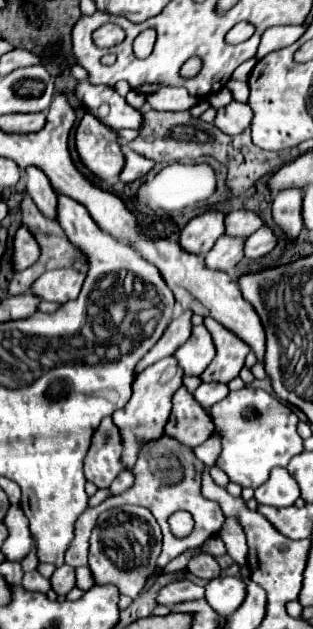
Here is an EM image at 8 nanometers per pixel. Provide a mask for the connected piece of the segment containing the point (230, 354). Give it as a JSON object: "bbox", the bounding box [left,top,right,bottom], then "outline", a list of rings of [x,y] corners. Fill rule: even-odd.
{"bbox":[200,317,250,383],"outline":[[[206,317],[204,325],[212,333],[216,345],[216,361],[212,361],[212,365],[200,377],[202,381],[230,383],[234,377],[238,377],[240,369],[244,367],[250,347],[242,339],[238,339],[230,329],[226,329],[224,325],[210,317]]]}

